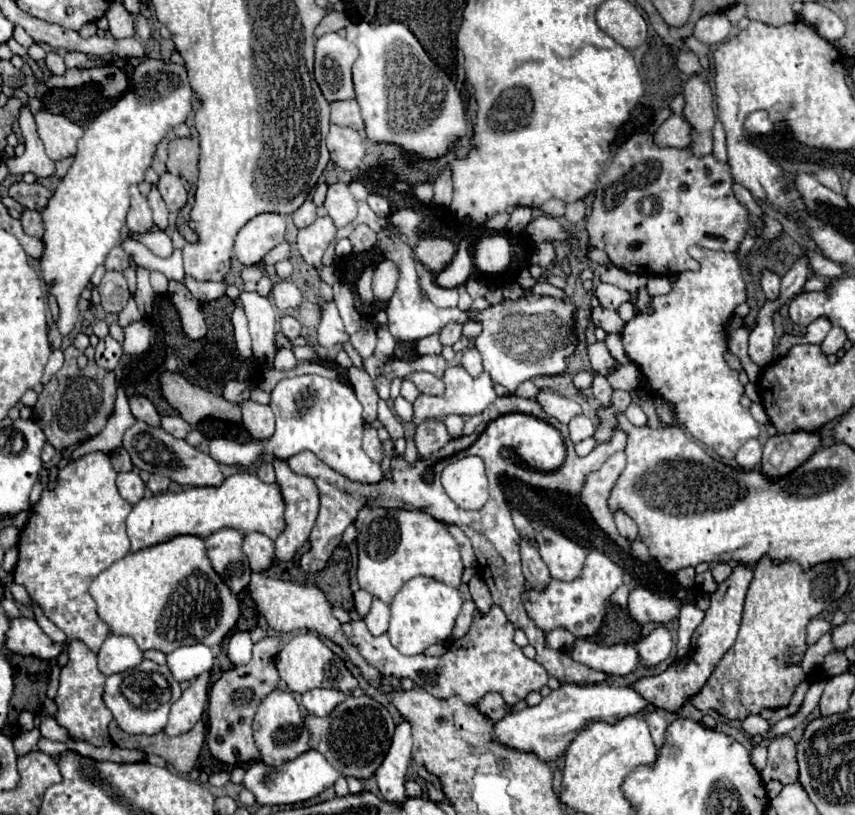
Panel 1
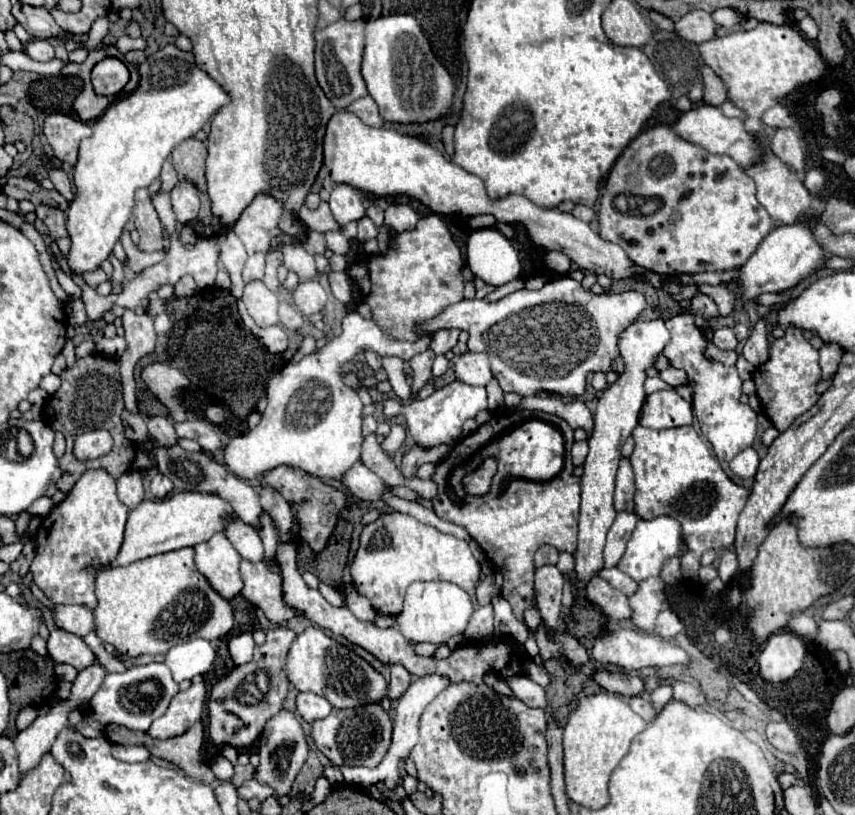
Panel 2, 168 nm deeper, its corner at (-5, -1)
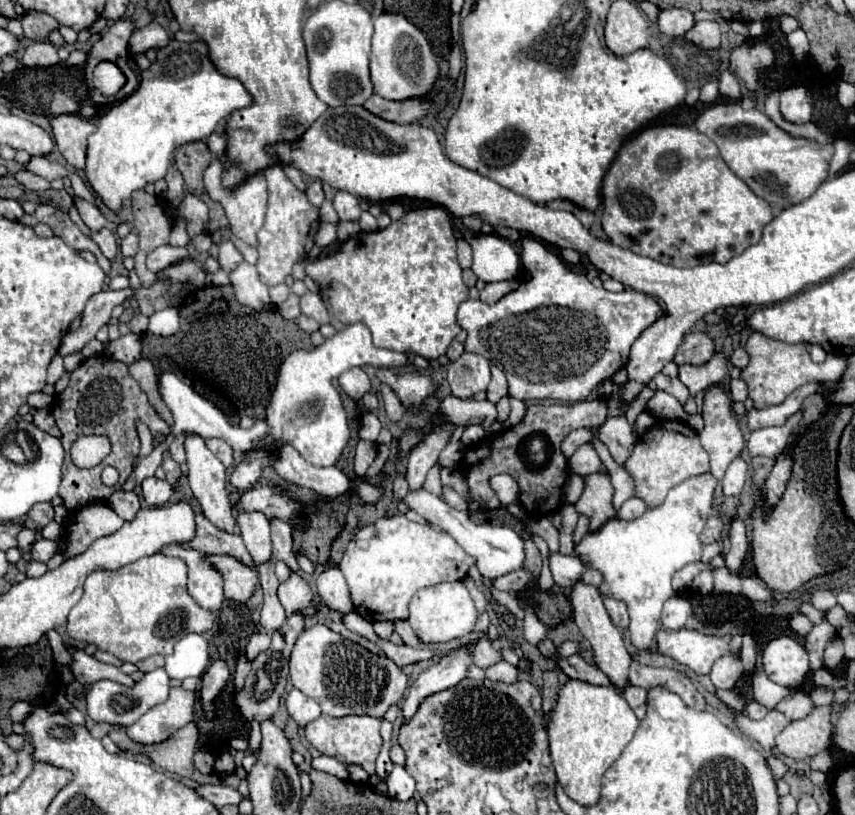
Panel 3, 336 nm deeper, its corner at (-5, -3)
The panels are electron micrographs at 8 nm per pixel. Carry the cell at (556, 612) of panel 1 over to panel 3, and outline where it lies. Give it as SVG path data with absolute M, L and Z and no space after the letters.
M633 496L633 498L629 498L629 500L619 508L617 518L619 518L619 520L635 520L635 518L643 516L645 510L647 510L647 506L643 504L643 500Z

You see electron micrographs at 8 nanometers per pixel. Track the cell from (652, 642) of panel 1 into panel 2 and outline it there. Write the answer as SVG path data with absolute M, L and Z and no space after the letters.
M663 610L657 618L655 624L655 634L659 634L665 640L675 638L675 634L679 634L683 630L683 622L679 620L679 616L673 610Z

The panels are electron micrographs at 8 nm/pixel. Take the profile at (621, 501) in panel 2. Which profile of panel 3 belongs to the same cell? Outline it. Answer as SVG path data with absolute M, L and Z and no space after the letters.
M625 416L607 418L605 424L601 424L601 428L599 428L599 440L607 444L613 460L619 466L625 466L627 458L631 456L631 452L635 448L635 442L637 442Z

